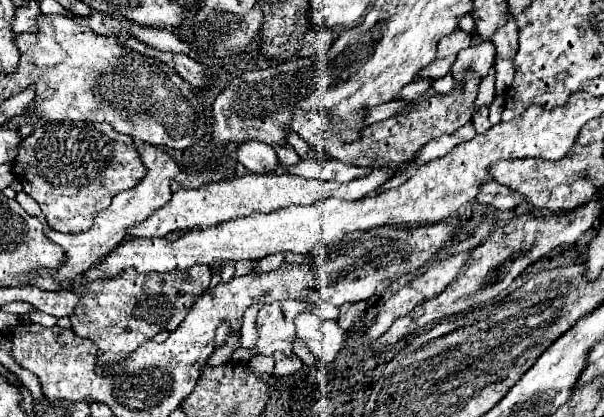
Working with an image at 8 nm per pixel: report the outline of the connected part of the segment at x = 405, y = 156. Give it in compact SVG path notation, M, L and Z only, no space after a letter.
M468 72L464 86L462 88L454 86L454 90L448 96L434 94L430 98L420 100L416 106L408 108L406 112L400 112L388 120L374 122L374 124L366 126L362 130L362 138L358 142L344 144L344 142L340 142L338 136L330 136L324 140L324 150L330 152L336 160L352 164L352 166L384 166L384 164L392 166L392 164L406 162L428 140L444 136L444 134L452 134L454 130L458 130L460 126L470 122L472 106L474 106L476 94L478 94L478 84L480 84L480 78L472 72Z

